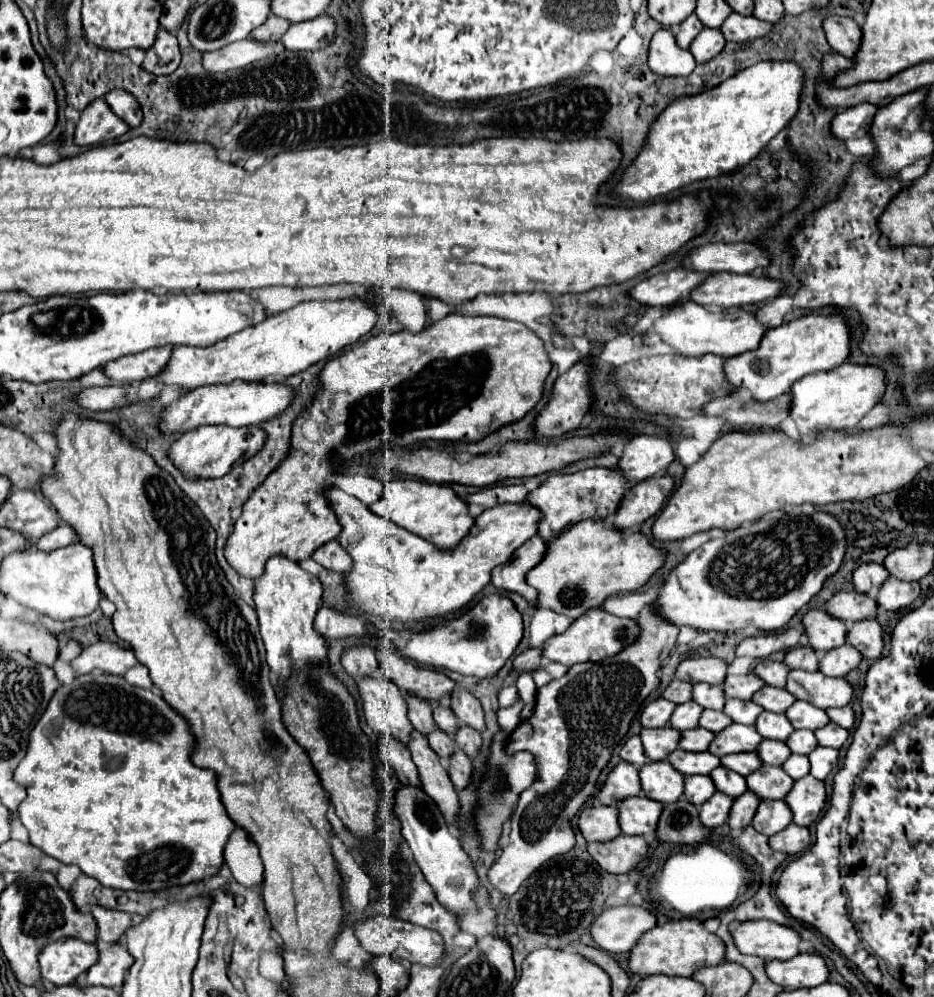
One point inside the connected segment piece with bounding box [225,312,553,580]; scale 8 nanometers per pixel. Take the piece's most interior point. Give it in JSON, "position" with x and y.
{"position":[461,378]}

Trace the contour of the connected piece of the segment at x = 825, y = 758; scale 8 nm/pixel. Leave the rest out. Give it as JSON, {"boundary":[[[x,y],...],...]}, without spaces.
{"boundary":[[[815,748],[809,754],[809,762],[811,762],[811,774],[817,780],[825,780],[825,776],[831,772],[831,768],[837,766],[837,758],[839,758],[839,750],[833,748]]]}

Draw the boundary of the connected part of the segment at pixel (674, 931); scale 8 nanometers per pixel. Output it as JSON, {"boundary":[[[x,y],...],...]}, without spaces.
{"boundary":[[[683,918],[679,922],[667,922],[663,926],[655,926],[649,932],[645,932],[631,950],[629,970],[633,974],[639,974],[641,978],[653,974],[689,978],[697,968],[717,966],[721,964],[723,958],[725,958],[725,946],[721,944],[721,940],[717,940],[717,936],[707,932],[701,920]]]}

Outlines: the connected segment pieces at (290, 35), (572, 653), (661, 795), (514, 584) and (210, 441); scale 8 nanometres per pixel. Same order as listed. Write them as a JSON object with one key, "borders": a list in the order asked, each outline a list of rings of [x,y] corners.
{"borders":[[[[321,14],[313,20],[291,24],[289,30],[281,36],[281,44],[287,50],[313,50],[329,44],[333,40],[335,22],[327,14]]],[[[589,608],[583,616],[579,616],[563,634],[557,634],[549,638],[543,646],[543,656],[561,662],[565,666],[573,666],[577,662],[601,662],[605,658],[615,656],[629,644],[633,644],[639,638],[639,624],[631,618],[619,618],[613,614],[607,614],[601,608]]],[[[649,762],[639,770],[641,794],[661,804],[677,802],[683,794],[683,776],[667,762]]],[[[535,536],[533,540],[527,540],[525,546],[517,548],[517,552],[513,552],[509,562],[505,562],[493,570],[491,582],[497,588],[521,594],[531,606],[535,606],[537,590],[525,582],[525,574],[543,560],[545,550],[547,550],[547,542],[543,538]]],[[[211,424],[185,432],[169,448],[169,458],[179,466],[187,478],[217,478],[231,470],[235,462],[255,456],[265,446],[265,430],[261,426],[225,426]]]]}

